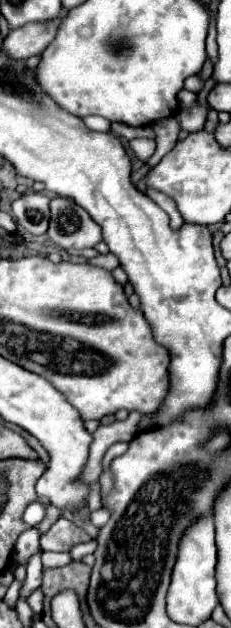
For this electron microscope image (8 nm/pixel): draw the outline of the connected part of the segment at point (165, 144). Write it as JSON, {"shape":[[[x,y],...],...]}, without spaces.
{"shape":[[[169,116],[169,118],[157,120],[155,124],[151,124],[151,128],[155,132],[156,151],[146,162],[150,168],[156,166],[161,158],[173,149],[178,141],[181,126],[179,126],[179,120],[175,116]]]}

